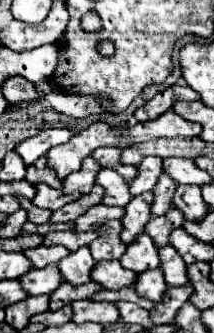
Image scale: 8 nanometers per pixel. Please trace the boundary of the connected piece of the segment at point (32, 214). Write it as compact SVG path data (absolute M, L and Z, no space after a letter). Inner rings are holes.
M17 197L19 199L19 203L21 203L21 207L23 209L27 209L27 213L29 213L29 221L33 221L33 223L47 223L49 219L51 219L51 213L53 211L49 211L49 209L39 209L33 201L29 201L29 199L25 199L25 197Z

